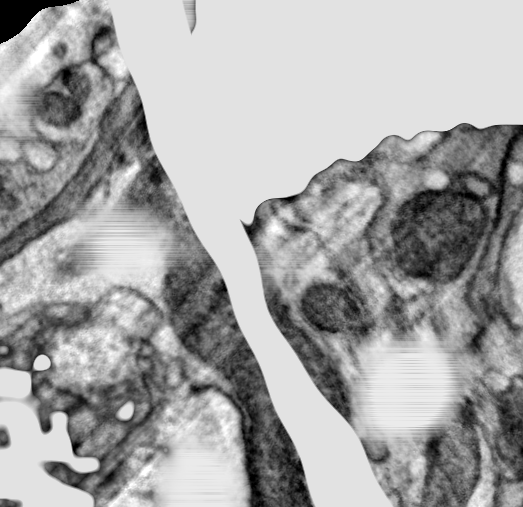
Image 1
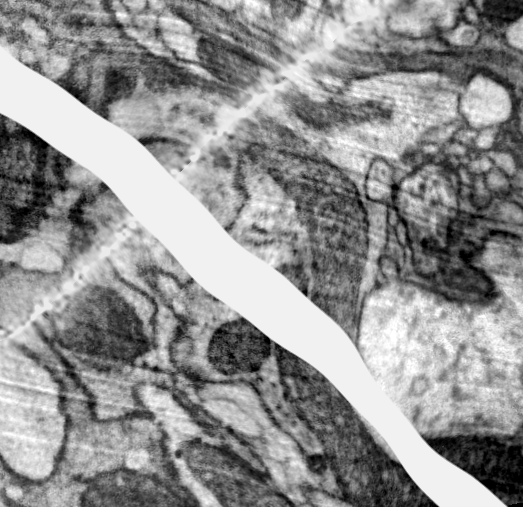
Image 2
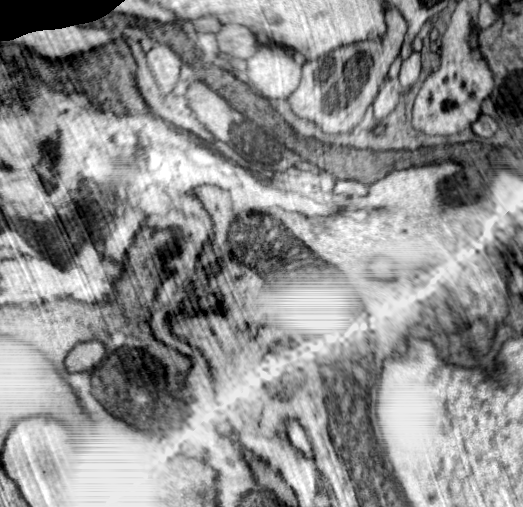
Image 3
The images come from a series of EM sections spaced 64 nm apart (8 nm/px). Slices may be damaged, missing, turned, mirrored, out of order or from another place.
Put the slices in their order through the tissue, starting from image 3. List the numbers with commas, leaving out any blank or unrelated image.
3, 2, 1

